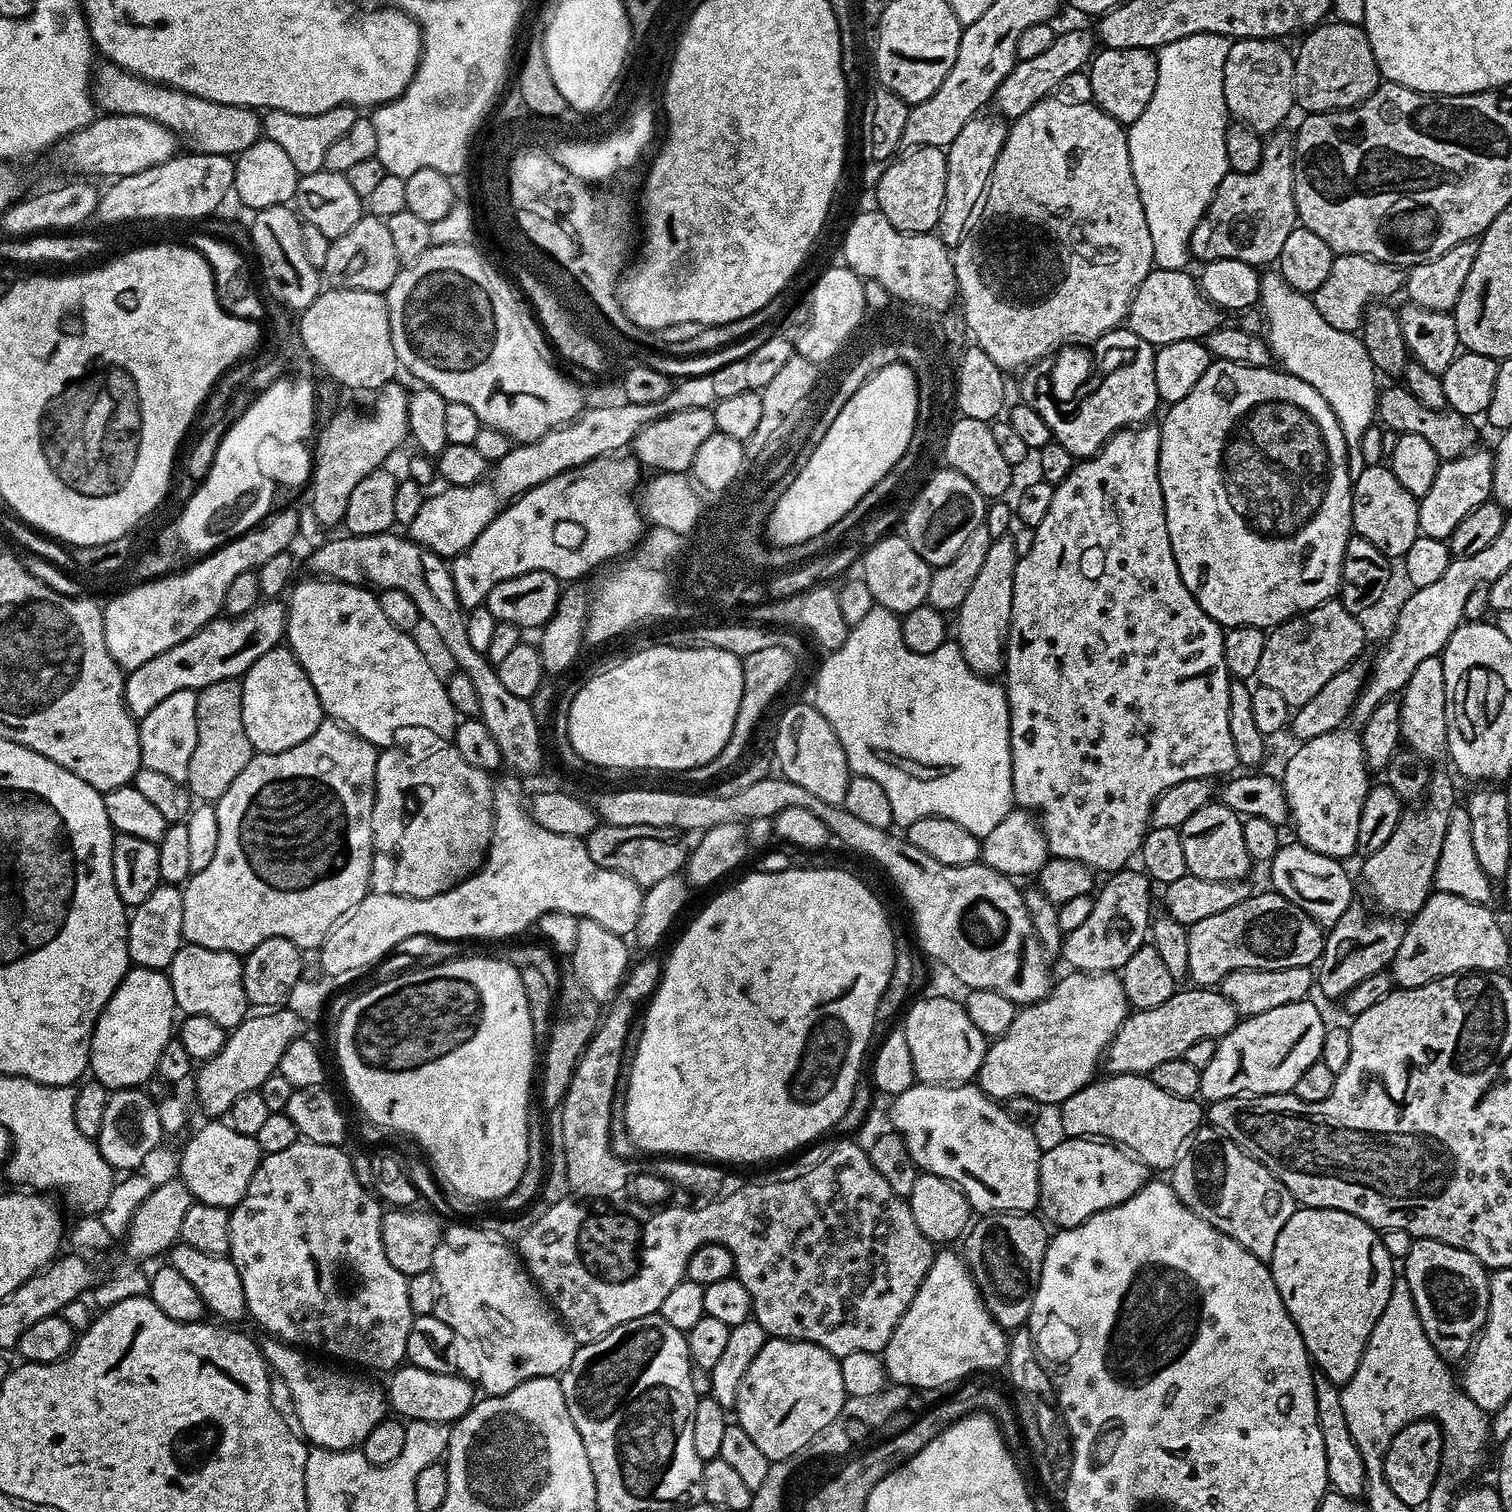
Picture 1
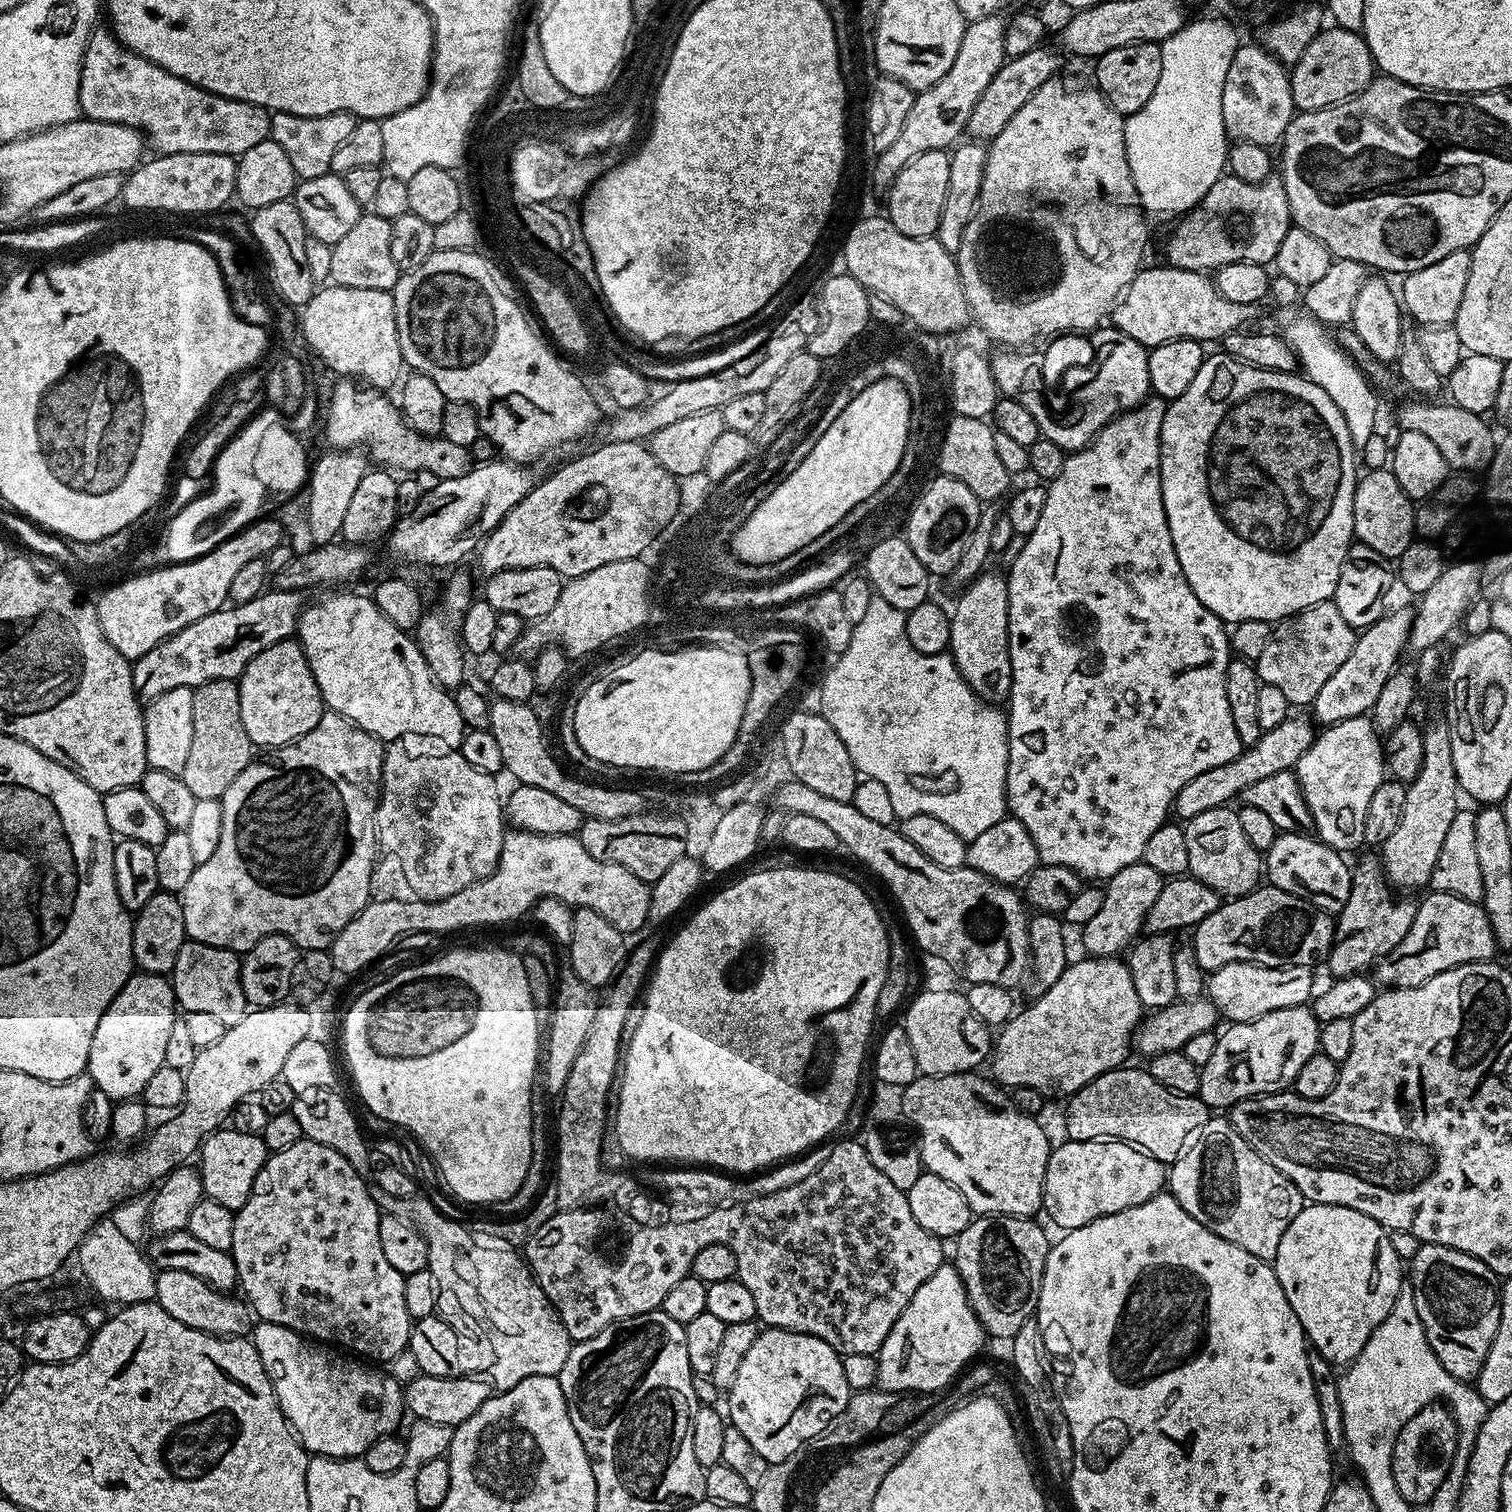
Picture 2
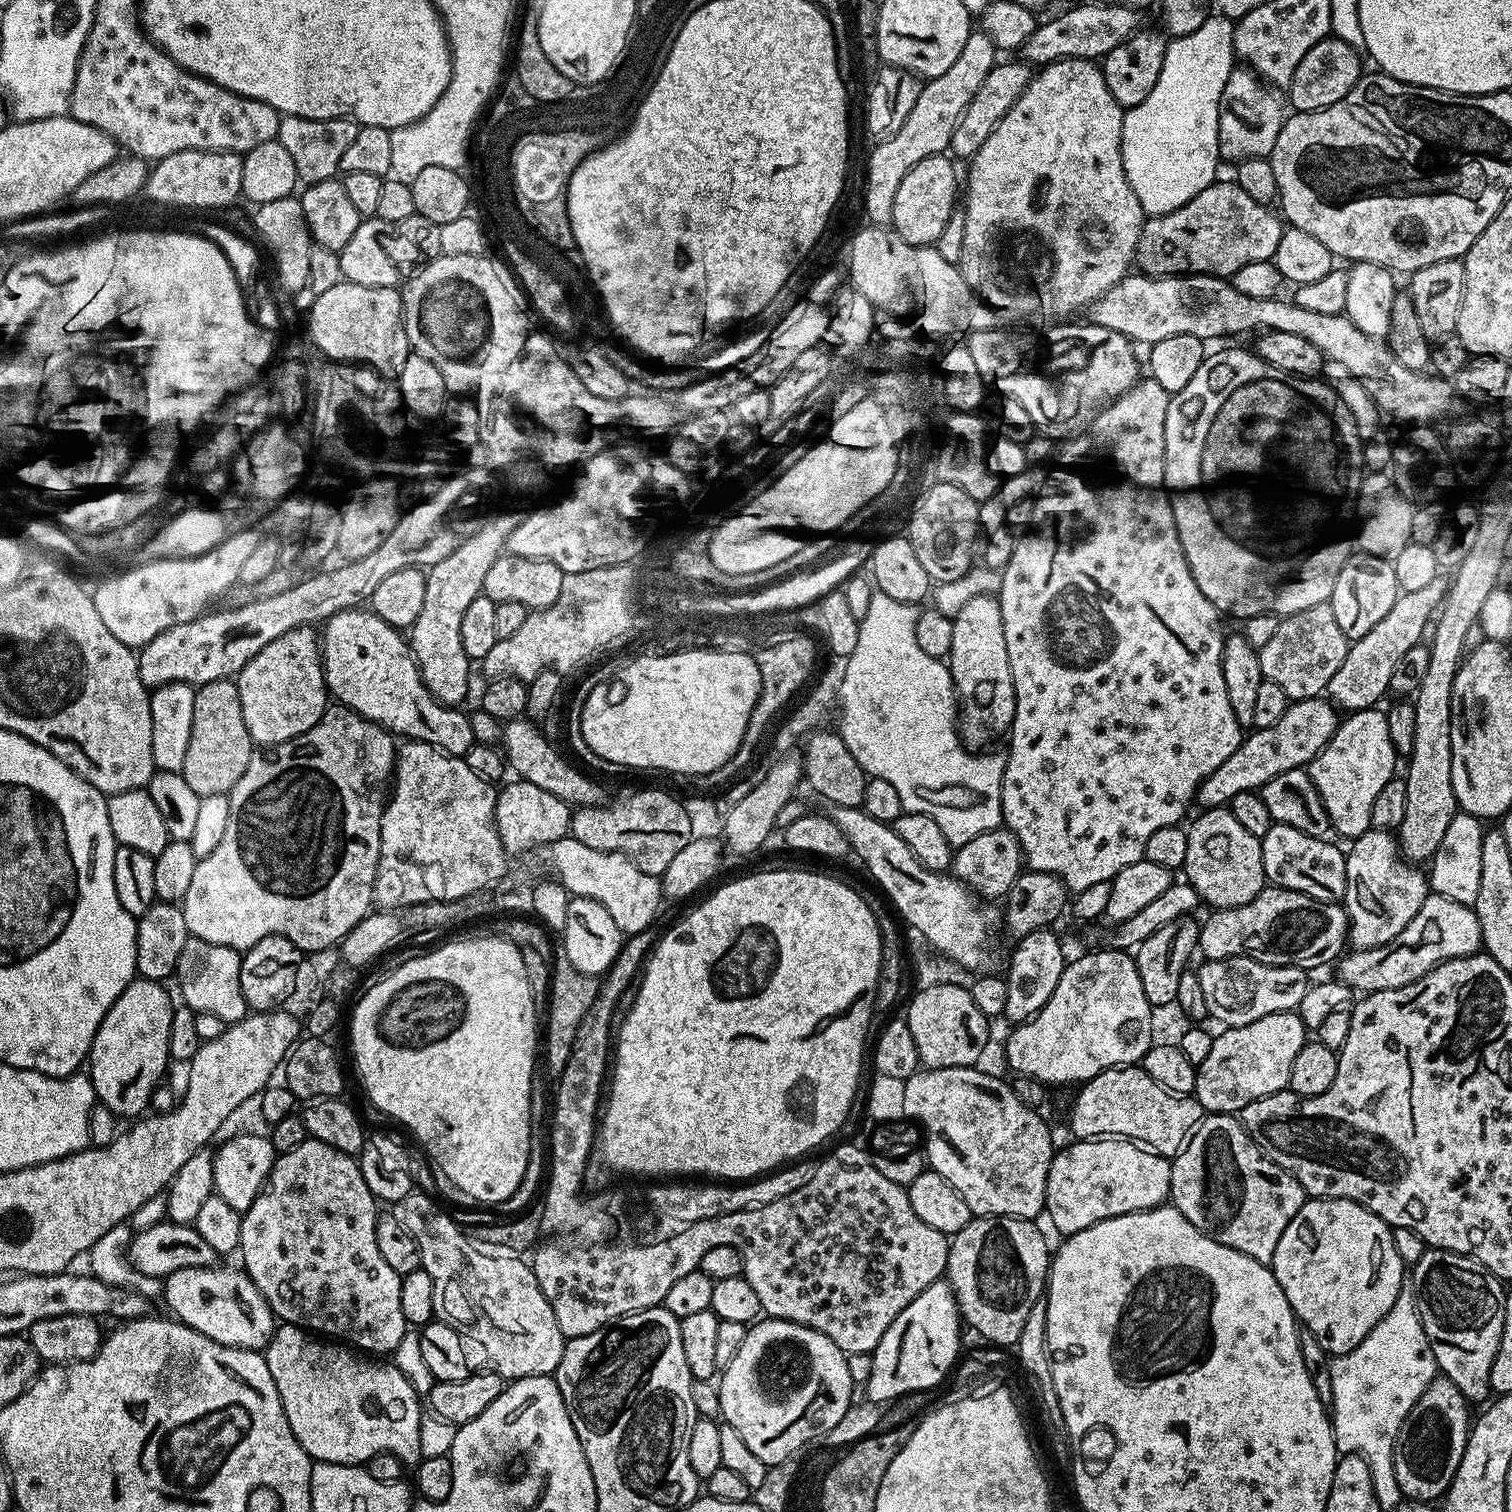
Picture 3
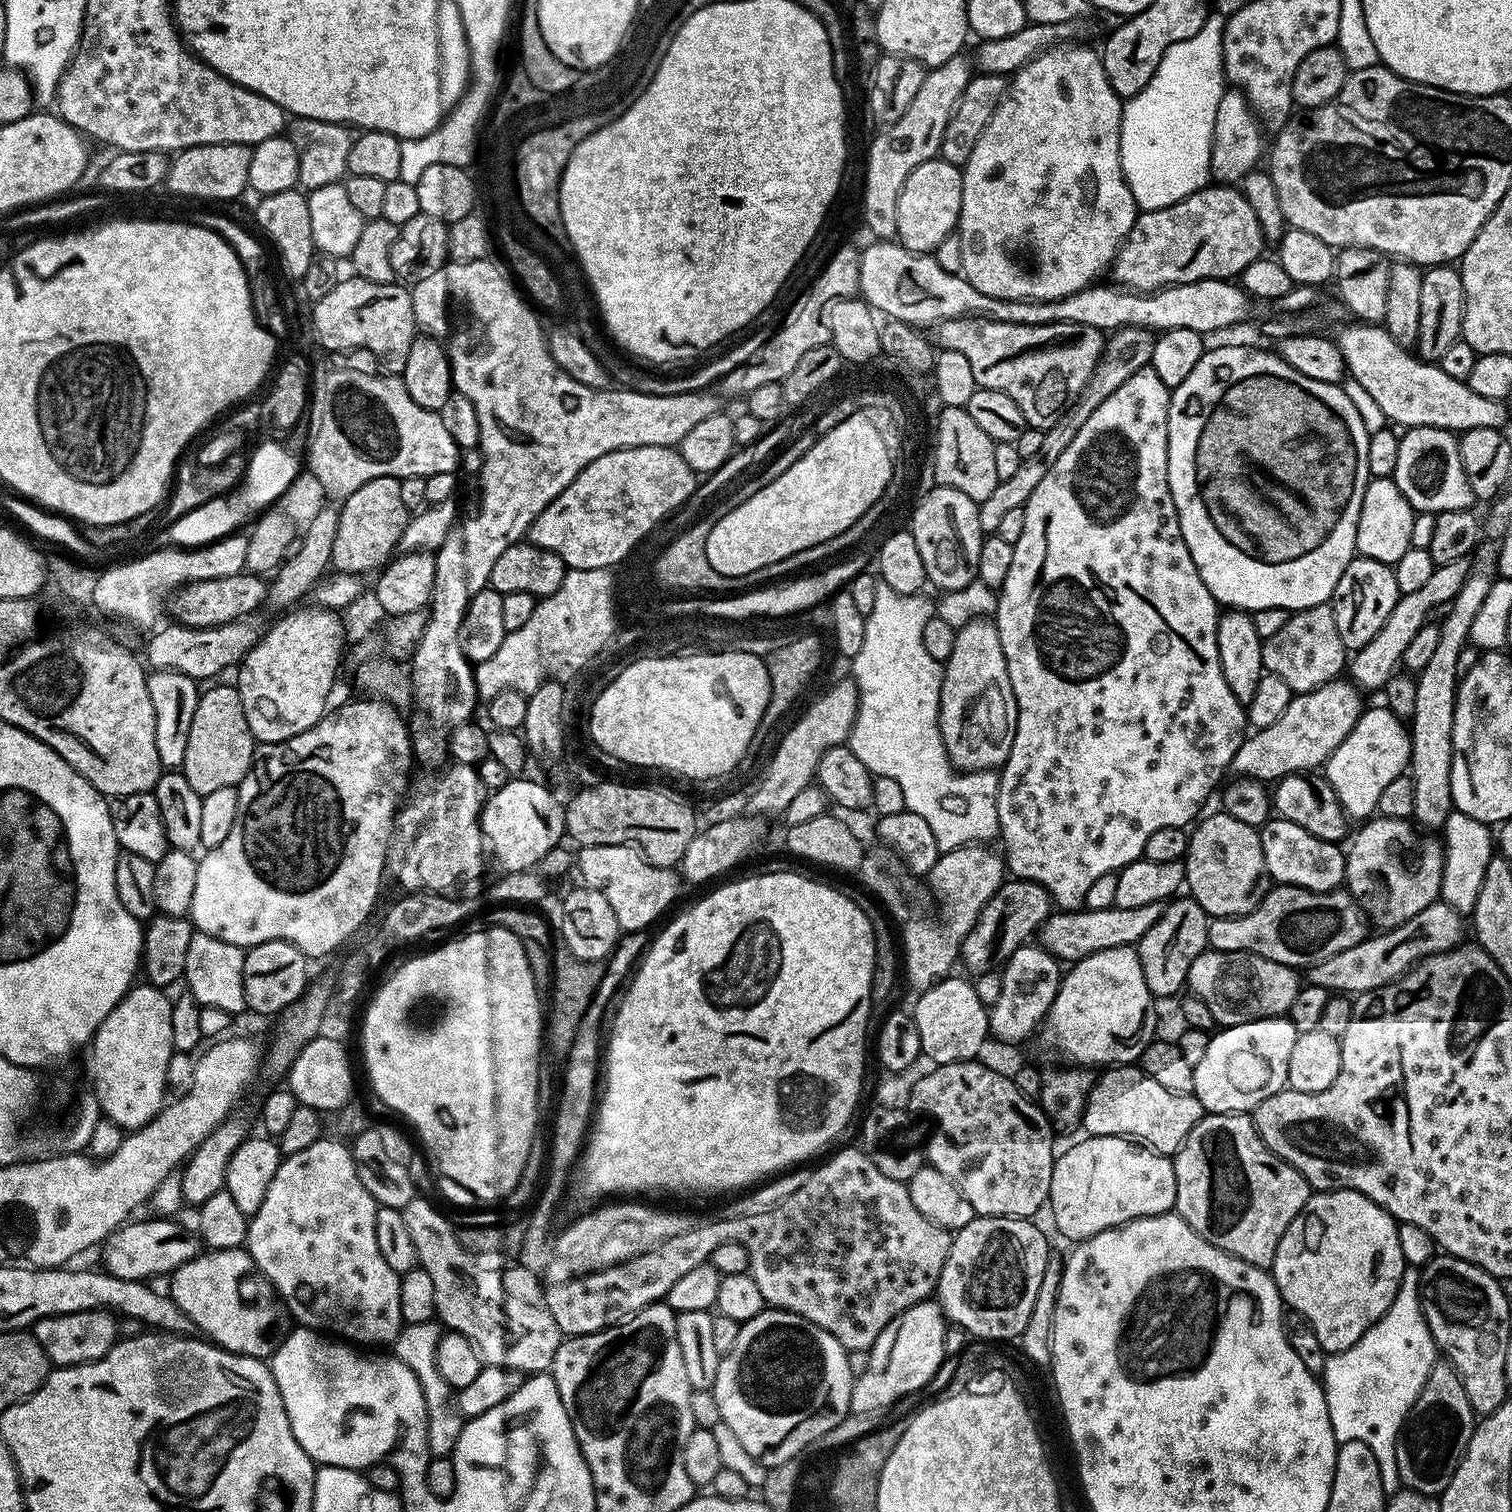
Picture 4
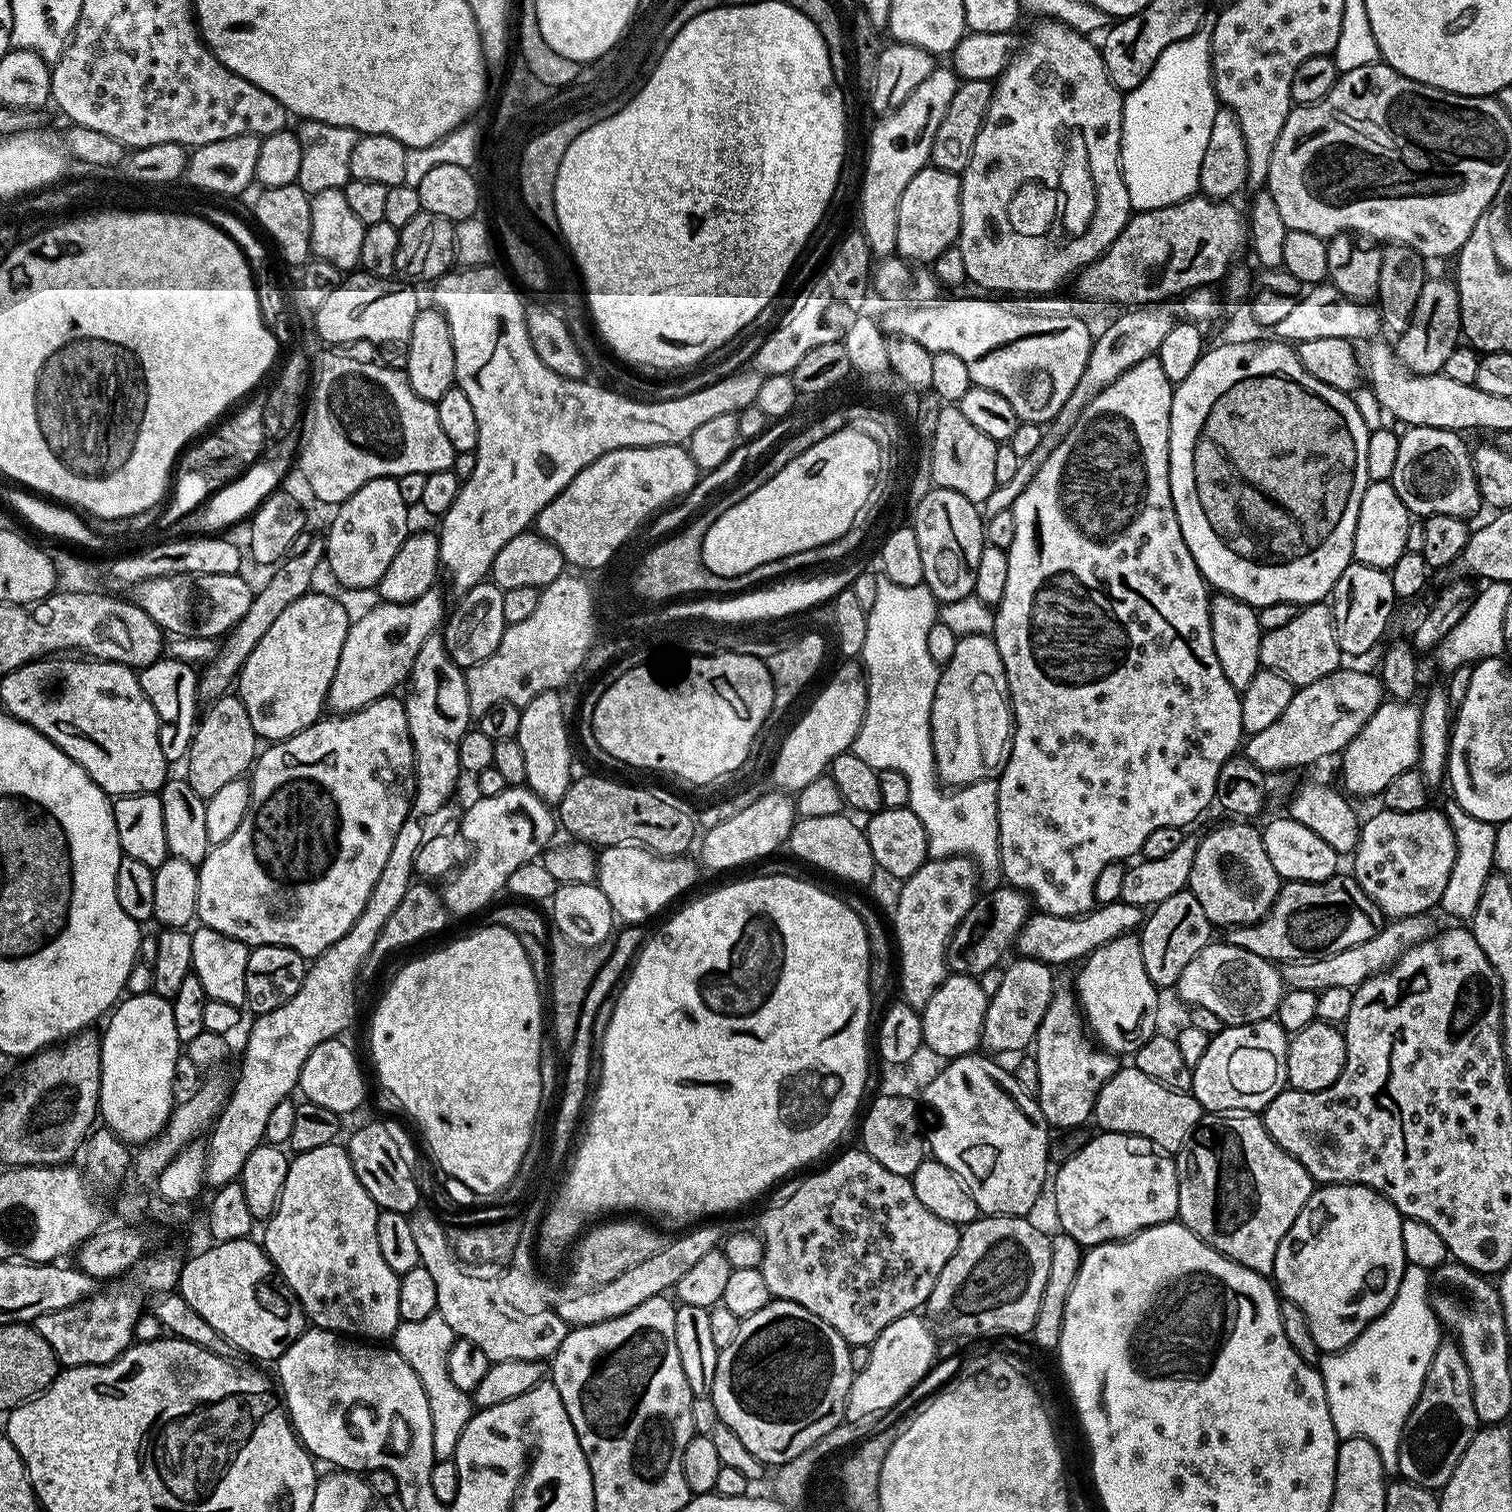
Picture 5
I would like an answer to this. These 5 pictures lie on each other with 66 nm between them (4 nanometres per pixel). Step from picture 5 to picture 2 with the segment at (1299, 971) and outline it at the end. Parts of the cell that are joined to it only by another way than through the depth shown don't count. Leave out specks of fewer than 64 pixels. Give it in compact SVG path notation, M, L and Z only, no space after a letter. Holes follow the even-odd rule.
M1429 891L1427 895L1424 901L1419 901L1406 938L1376 961L1374 980L1377 985L1385 989L1422 986L1422 982L1434 978L1434 974L1442 974L1442 970L1463 964L1483 964L1495 957L1492 955L1497 955L1494 932L1490 930L1490 922L1480 904L1445 892Z

